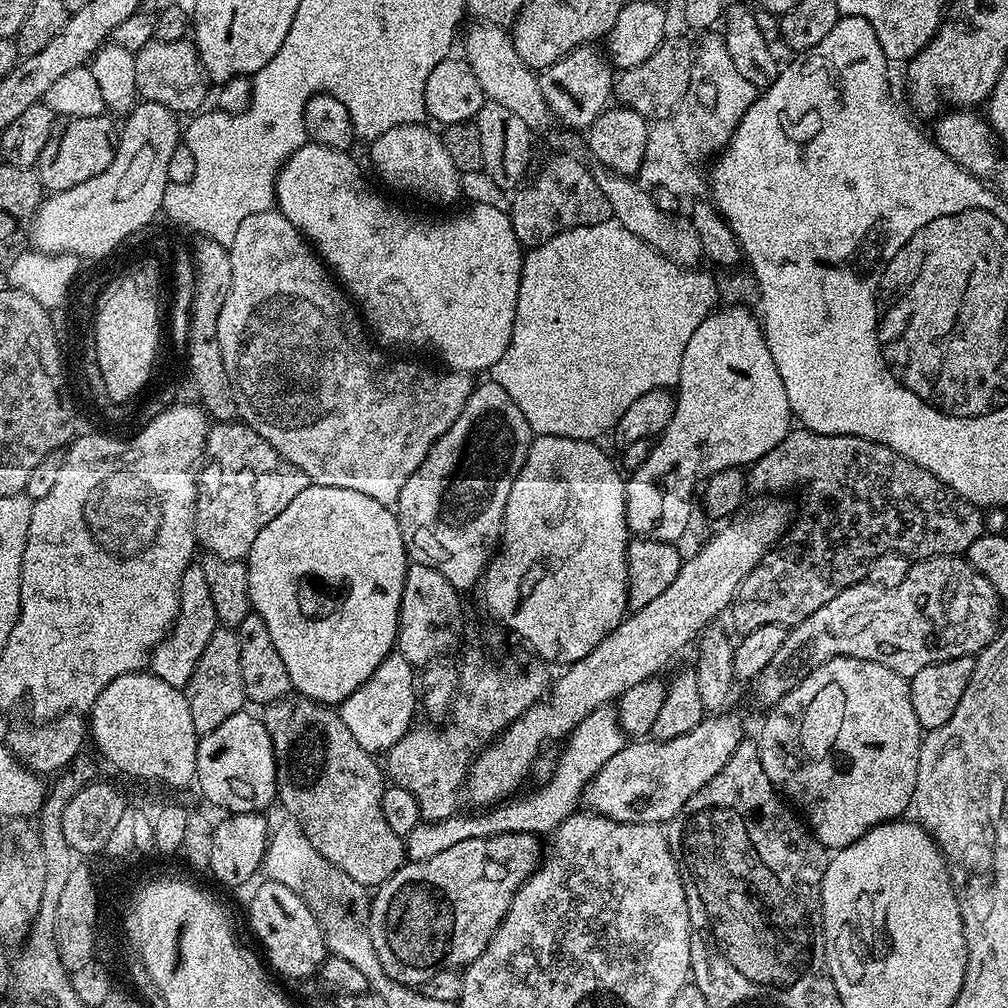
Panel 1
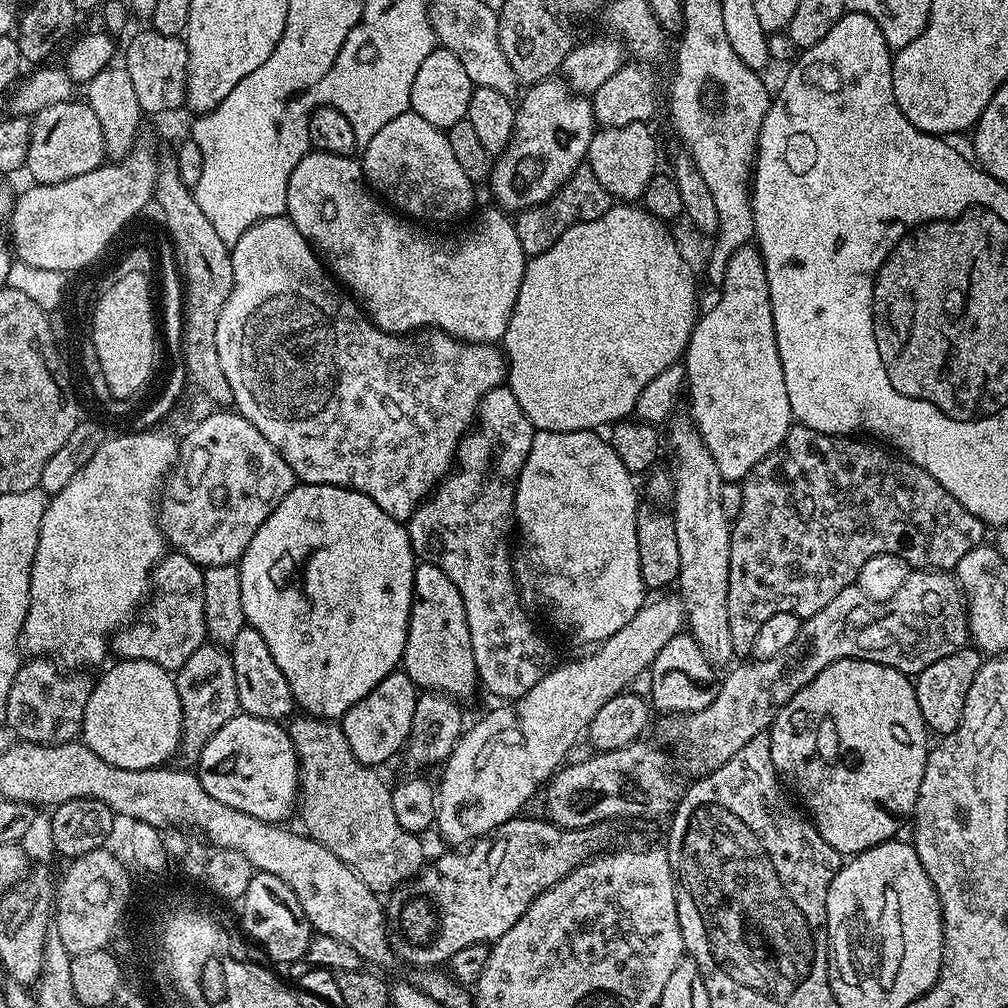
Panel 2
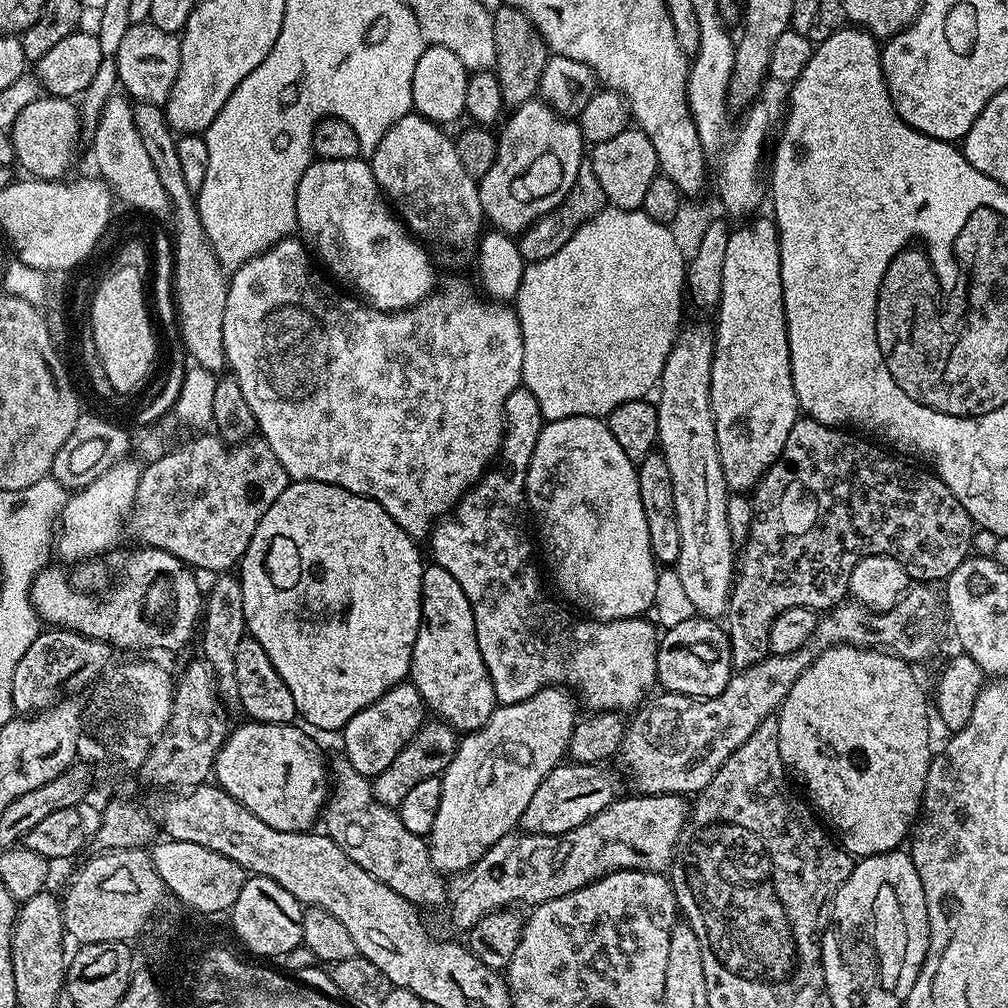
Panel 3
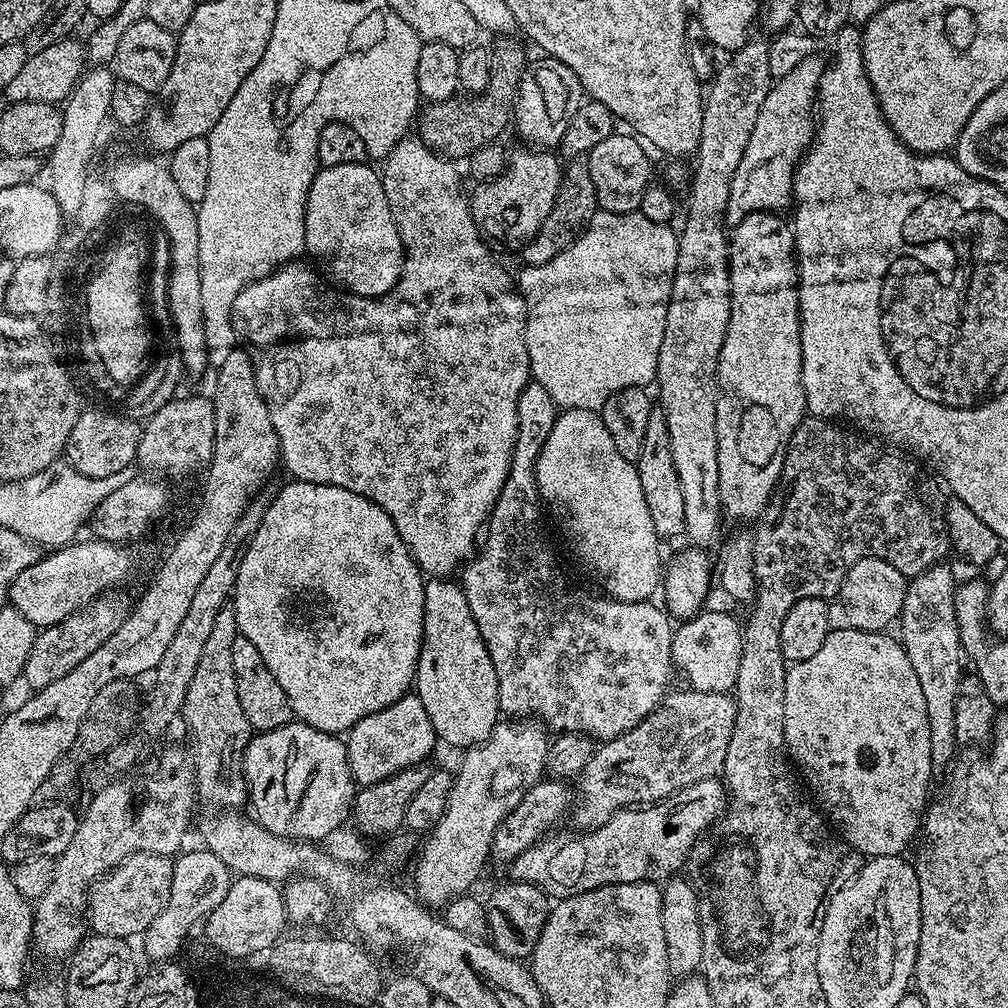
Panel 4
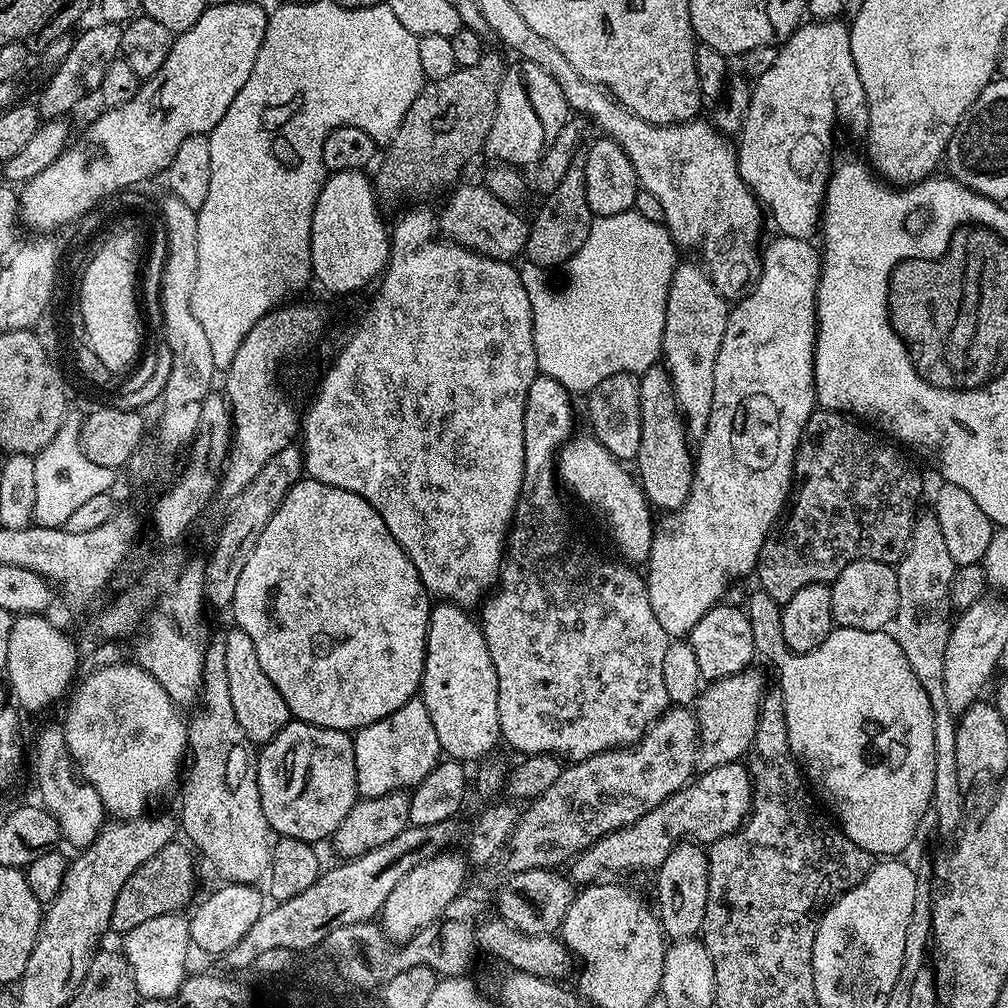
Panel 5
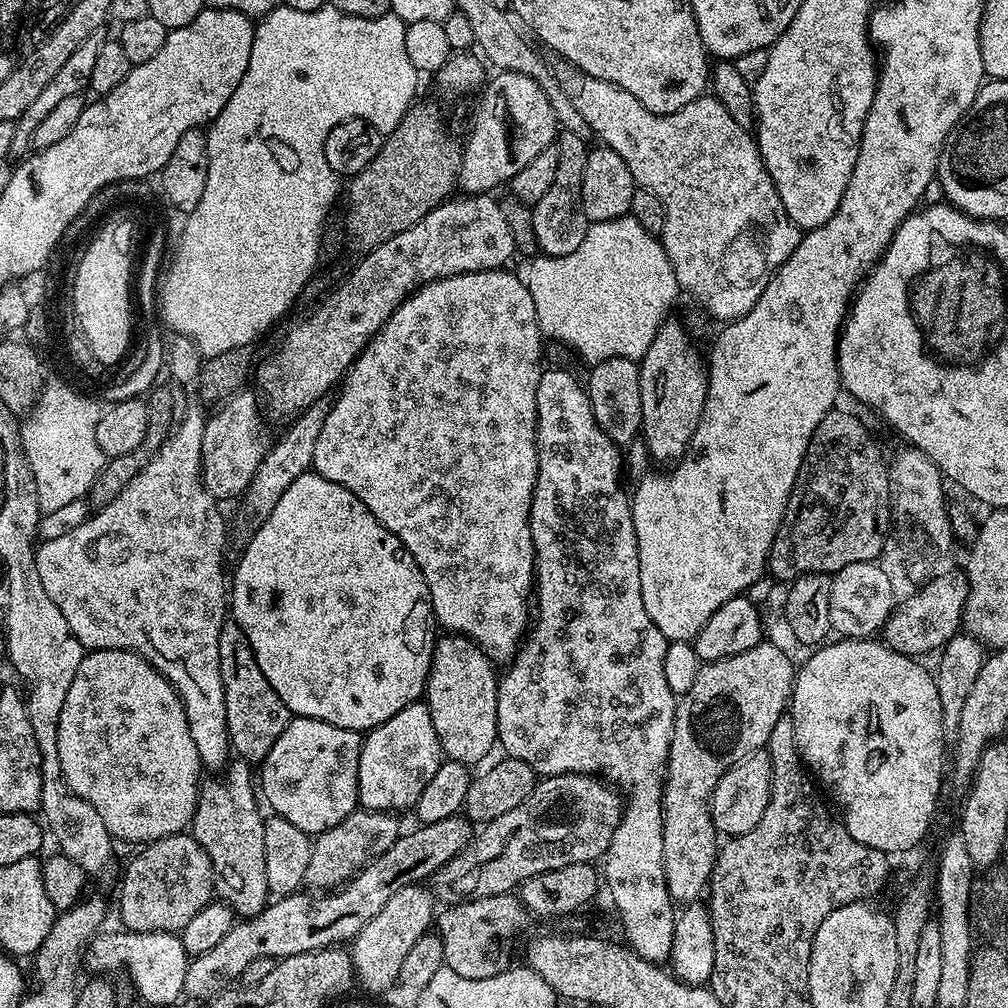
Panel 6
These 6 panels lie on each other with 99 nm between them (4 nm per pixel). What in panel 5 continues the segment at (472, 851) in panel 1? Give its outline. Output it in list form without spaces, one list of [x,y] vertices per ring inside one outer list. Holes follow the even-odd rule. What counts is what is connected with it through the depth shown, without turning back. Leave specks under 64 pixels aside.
[[[743,763],[723,764],[717,768],[701,771],[687,786],[666,798],[654,810],[650,810],[638,822],[620,828],[617,832],[606,834],[594,846],[581,852],[571,861],[570,879],[573,885],[587,886],[597,879],[599,872],[648,872],[660,868],[666,862],[666,856],[677,844],[688,841],[701,846],[711,846],[718,838],[726,838],[730,833],[737,832],[748,819],[752,810],[752,775]]]

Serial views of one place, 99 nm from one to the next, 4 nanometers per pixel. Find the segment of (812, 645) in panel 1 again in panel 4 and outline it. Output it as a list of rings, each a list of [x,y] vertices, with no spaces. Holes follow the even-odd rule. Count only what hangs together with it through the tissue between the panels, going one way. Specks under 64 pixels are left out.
[[[669,691],[656,705],[647,718],[638,722],[629,732],[603,741],[596,752],[586,762],[574,784],[574,803],[570,808],[570,820],[577,824],[577,829],[591,830],[606,826],[610,818],[622,808],[635,808],[645,804],[656,804],[667,796],[680,792],[699,780],[715,777],[721,771],[726,758],[726,746],[736,721],[736,701],[723,692],[684,692]]]

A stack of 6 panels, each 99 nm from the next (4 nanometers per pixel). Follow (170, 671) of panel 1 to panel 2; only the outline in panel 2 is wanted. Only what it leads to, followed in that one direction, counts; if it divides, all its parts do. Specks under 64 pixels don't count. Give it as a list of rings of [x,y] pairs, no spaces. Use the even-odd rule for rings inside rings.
[[[169,551],[154,569],[154,591],[150,599],[131,623],[111,637],[111,651],[115,655],[117,652],[120,660],[144,659],[169,670],[181,668],[186,658],[206,642],[203,581],[204,569],[199,564],[186,554]]]

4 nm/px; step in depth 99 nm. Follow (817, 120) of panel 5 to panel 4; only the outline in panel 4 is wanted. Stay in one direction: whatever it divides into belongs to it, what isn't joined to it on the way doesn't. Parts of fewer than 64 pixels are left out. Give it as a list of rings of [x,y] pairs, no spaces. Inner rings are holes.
[[[815,54],[806,58],[794,70],[777,79],[766,94],[766,102],[762,102],[762,111],[758,113],[754,131],[734,172],[734,182],[730,182],[725,225],[737,226],[748,213],[784,212],[784,209],[791,207],[795,170],[812,144],[814,135],[816,92],[820,89],[820,76],[826,67],[825,57],[820,56]]]

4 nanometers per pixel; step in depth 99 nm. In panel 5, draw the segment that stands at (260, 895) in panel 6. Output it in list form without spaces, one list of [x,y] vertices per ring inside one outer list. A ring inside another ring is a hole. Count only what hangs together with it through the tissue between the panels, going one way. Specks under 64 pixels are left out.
[[[220,634],[213,635],[208,642],[199,708],[200,712],[187,721],[190,759],[179,789],[178,824],[183,835],[185,832],[196,843],[195,851],[204,852],[213,870],[224,876],[220,878],[229,884],[256,886],[265,879],[270,863],[270,829],[258,794],[258,752],[242,726],[238,726],[238,718],[234,718],[226,675],[226,642]]]

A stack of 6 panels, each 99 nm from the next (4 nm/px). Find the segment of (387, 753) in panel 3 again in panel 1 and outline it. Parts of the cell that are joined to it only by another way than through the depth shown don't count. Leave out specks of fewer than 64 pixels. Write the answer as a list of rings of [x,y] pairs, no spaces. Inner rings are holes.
[[[394,650],[370,674],[370,678],[354,694],[350,694],[338,706],[342,722],[346,722],[346,730],[358,741],[362,750],[373,754],[387,753],[413,727],[418,712],[418,672],[410,661]]]

